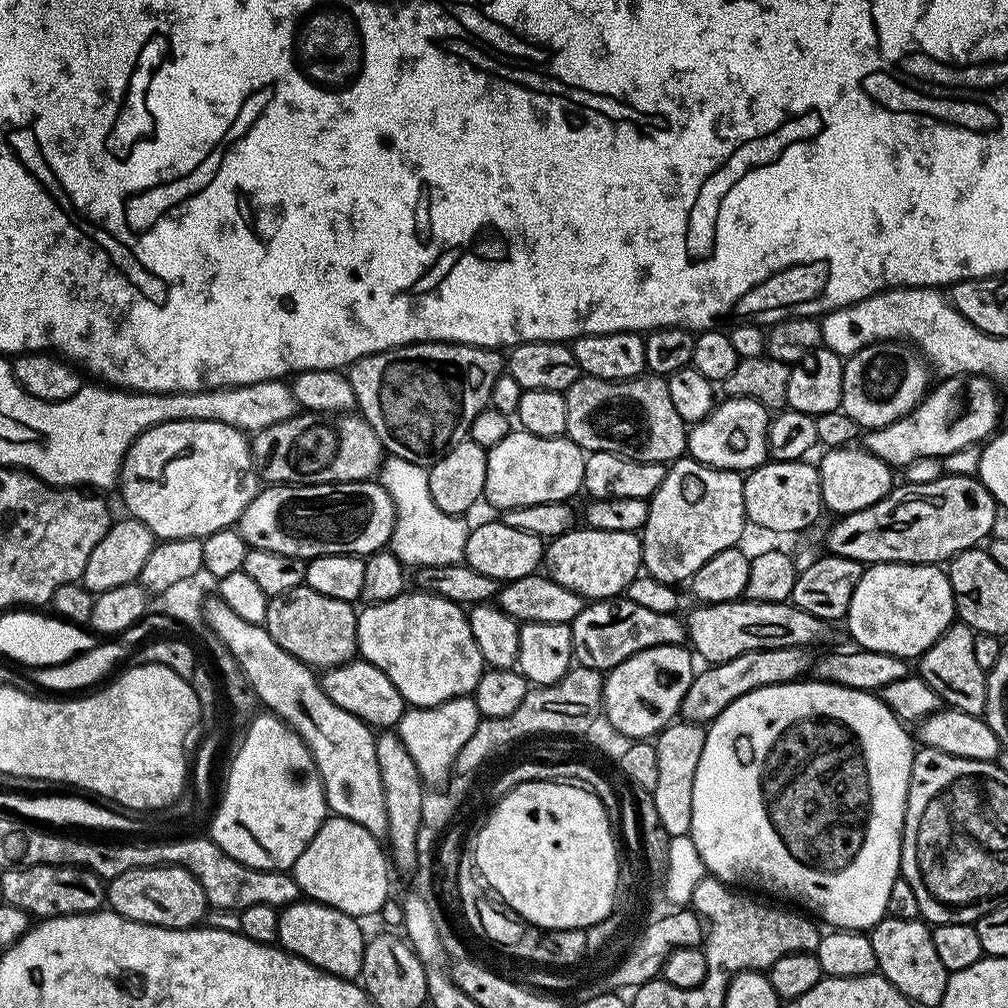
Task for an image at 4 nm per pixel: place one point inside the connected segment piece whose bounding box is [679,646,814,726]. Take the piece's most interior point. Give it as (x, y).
(711, 690)

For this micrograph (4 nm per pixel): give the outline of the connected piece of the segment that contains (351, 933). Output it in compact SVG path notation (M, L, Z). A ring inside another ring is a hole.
M315 902L289 904L287 908L279 909L279 914L278 944L285 952L293 952L315 968L343 980L355 981L359 977L366 932L360 929L361 921L357 917Z

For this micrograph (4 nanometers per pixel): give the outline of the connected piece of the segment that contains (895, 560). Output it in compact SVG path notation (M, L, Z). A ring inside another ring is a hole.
M940 474L937 480L925 484L904 484L893 487L886 498L866 510L841 516L828 532L827 551L833 556L858 560L865 566L873 564L938 564L943 565L962 550L983 545L993 535L998 505L975 475Z

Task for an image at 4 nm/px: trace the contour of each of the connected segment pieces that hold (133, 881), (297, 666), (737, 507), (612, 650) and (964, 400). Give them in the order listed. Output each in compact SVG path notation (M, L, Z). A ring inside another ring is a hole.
M157 864L154 868L131 868L126 874L107 881L106 904L122 918L153 924L159 928L194 928L210 905L198 878L178 864Z
M208 598L203 602L203 623L229 648L241 666L250 686L256 692L259 703L271 715L278 717L301 736L316 763L318 774L324 783L324 797L328 811L333 816L350 818L358 822L377 838L387 837L388 815L382 786L382 774L378 774L376 736L373 729L354 714L334 706L326 698L317 673L294 654L286 654L274 638L270 638L264 624L246 622L238 618L226 602Z
M691 458L673 460L666 478L662 478L662 486L658 486L656 493L648 500L648 517L642 529L643 571L658 578L658 582L683 585L683 580L684 583L691 581L693 574L702 570L702 566L706 566L714 554L737 547L744 528L744 476L741 473L711 468Z
M627 598L589 603L571 622L572 654L582 668L607 670L626 662L634 654L654 646L674 646L688 640L685 621L676 614L654 614Z
M945 376L939 382L910 414L881 428L867 429L862 436L863 448L882 458L889 468L899 470L919 460L939 461L958 450L983 445L997 431L1000 420L997 385L987 376Z

